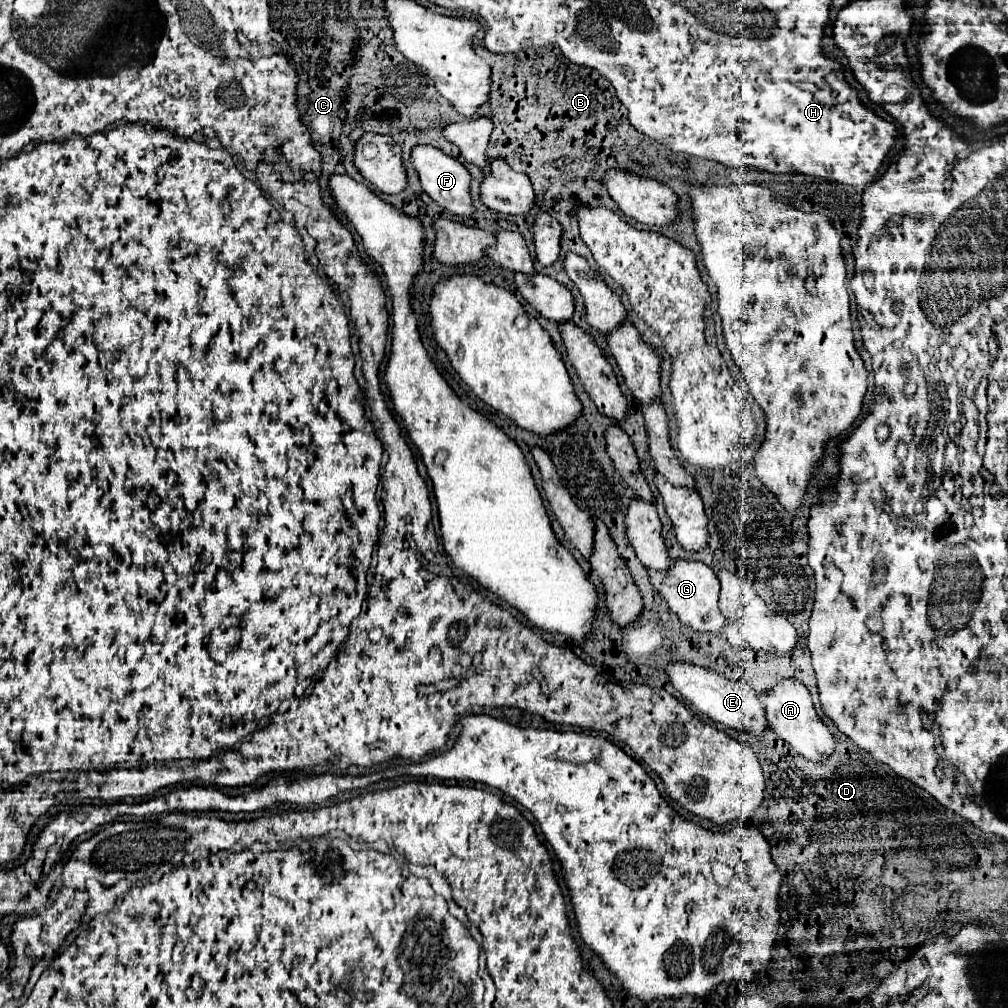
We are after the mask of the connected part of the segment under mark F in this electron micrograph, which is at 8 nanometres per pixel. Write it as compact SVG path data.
M416 146L412 150L412 164L416 168L416 172L420 174L420 182L424 192L442 208L446 208L448 212L456 214L456 216L464 216L464 218L472 218L474 216L474 206L472 206L472 196L470 196L470 172L454 158L446 156L442 150L434 148L434 146Z

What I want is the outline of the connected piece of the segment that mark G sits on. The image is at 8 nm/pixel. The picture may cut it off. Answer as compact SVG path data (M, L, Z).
M676 560L674 566L662 574L648 570L652 586L666 598L670 610L692 630L696 632L720 632L724 626L728 626L728 618L722 616L718 608L718 596L720 596L720 582L716 574L702 562L690 562L690 560Z

